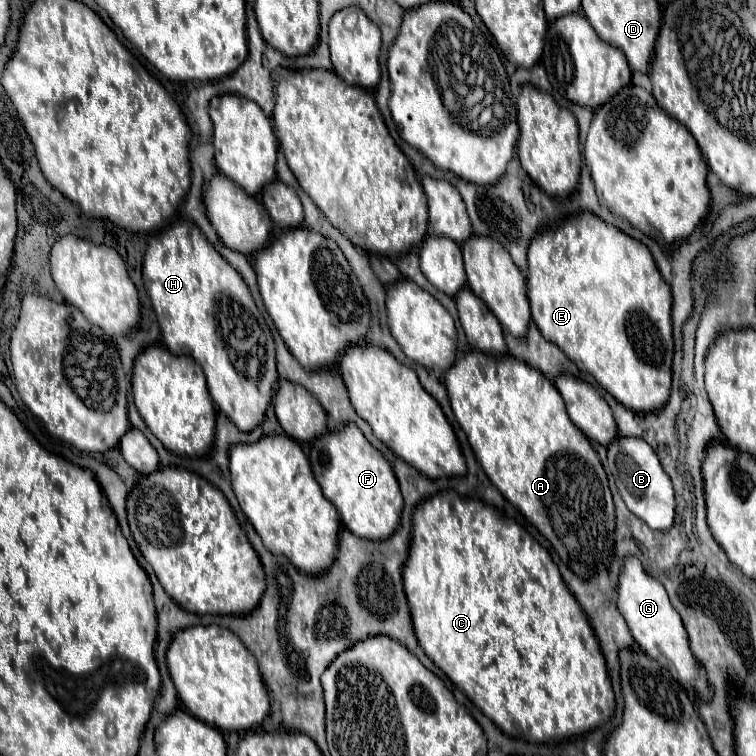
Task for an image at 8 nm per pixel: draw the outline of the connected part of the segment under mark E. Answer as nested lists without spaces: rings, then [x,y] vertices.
[[[581,213],[567,219],[555,233],[547,231],[535,235],[527,261],[531,317],[539,331],[543,331],[543,337],[555,343],[579,367],[579,371],[591,373],[623,407],[635,413],[661,409],[671,393],[671,289],[663,281],[649,249],[617,227],[609,227],[597,215]]]

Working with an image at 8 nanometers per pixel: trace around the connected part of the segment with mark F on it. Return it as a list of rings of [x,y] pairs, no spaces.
[[[357,427],[321,435],[311,443],[311,467],[323,495],[337,507],[343,525],[363,539],[389,539],[399,525],[403,497],[387,459],[363,437]]]

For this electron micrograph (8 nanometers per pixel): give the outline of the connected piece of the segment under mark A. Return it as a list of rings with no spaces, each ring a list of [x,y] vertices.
[[[471,351],[457,359],[447,371],[445,387],[449,391],[453,413],[461,429],[467,433],[479,465],[503,497],[539,529],[575,575],[589,579],[607,569],[615,551],[615,507],[607,475],[589,439],[571,423],[555,385],[541,371],[527,367],[527,363],[517,361],[515,357],[503,355],[487,359],[479,351]]]

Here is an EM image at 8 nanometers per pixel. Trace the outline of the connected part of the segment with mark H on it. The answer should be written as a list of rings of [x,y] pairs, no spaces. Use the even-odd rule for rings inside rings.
[[[177,221],[149,241],[143,257],[143,281],[163,329],[167,349],[173,355],[191,355],[207,377],[207,389],[217,409],[223,411],[239,431],[253,431],[263,421],[267,407],[273,401],[279,375],[271,331],[263,323],[243,277],[211,247],[195,223]]]

